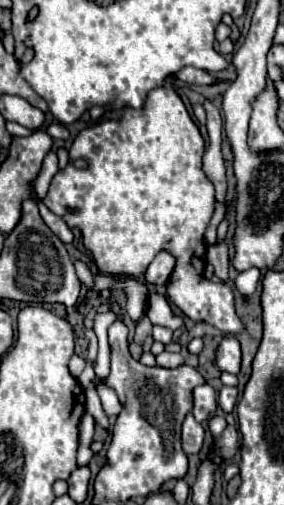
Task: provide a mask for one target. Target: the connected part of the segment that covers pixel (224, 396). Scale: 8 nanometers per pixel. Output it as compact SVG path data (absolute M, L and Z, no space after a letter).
M223 386L218 393L218 405L225 413L231 413L238 402L238 390L233 386Z

